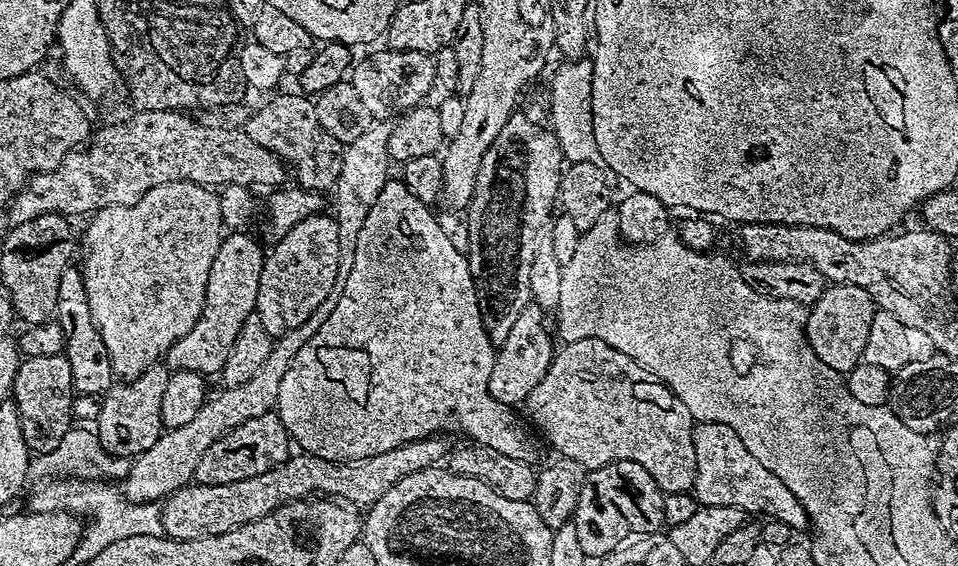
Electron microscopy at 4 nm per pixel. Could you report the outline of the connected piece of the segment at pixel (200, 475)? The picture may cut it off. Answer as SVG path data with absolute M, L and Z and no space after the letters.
M275 411L266 412L216 437L202 454L202 458L198 458L196 462L195 483L235 486L240 480L249 480L258 474L269 472L289 459L288 444L290 445L290 437L279 415Z

